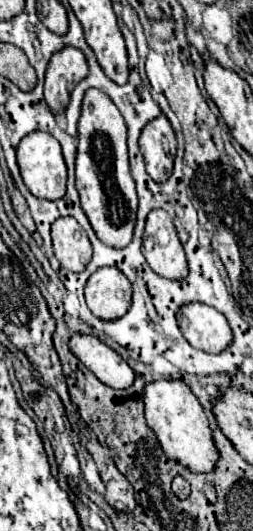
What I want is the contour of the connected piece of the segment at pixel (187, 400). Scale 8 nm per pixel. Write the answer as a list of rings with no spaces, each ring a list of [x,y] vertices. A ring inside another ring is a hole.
[[[161,379],[145,385],[145,419],[155,431],[165,455],[193,473],[211,473],[217,467],[217,447],[207,421],[207,415],[183,381]]]

